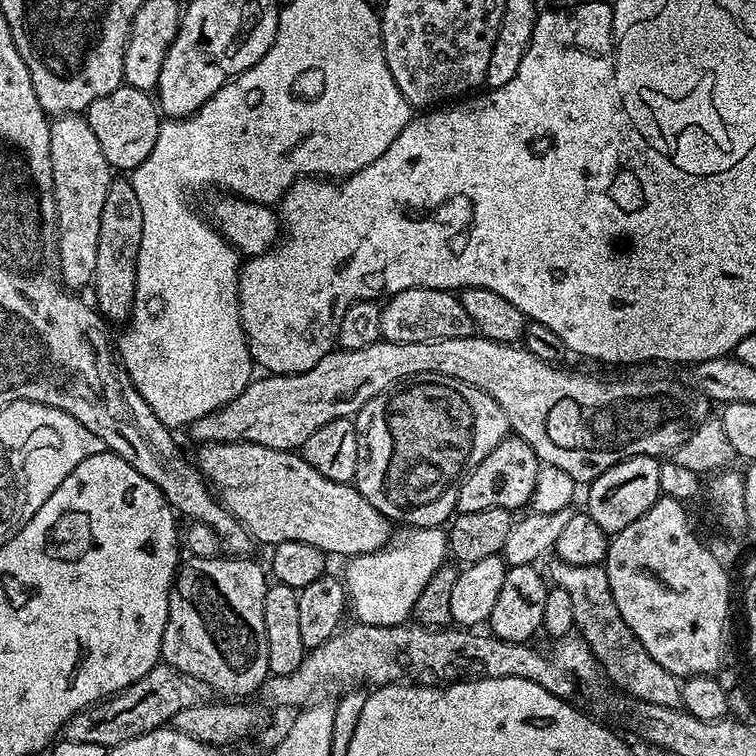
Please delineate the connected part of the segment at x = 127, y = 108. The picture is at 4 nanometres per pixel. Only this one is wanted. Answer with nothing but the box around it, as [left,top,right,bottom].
[86,86,162,173]

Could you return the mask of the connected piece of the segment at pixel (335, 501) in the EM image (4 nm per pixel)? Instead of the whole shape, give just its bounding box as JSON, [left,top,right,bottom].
[200,442,390,558]

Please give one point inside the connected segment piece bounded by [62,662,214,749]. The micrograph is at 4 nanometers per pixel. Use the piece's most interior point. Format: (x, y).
(150, 703)

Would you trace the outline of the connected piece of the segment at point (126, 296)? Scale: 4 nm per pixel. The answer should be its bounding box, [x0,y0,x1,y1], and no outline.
[91,179,142,321]

